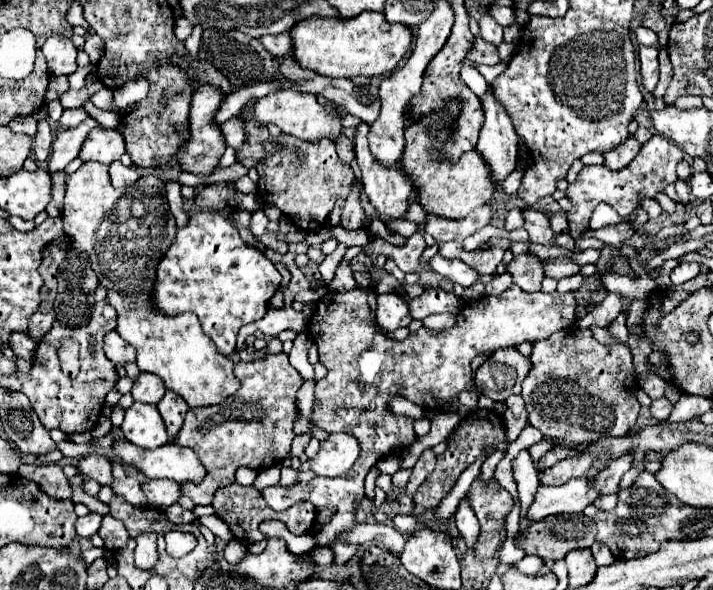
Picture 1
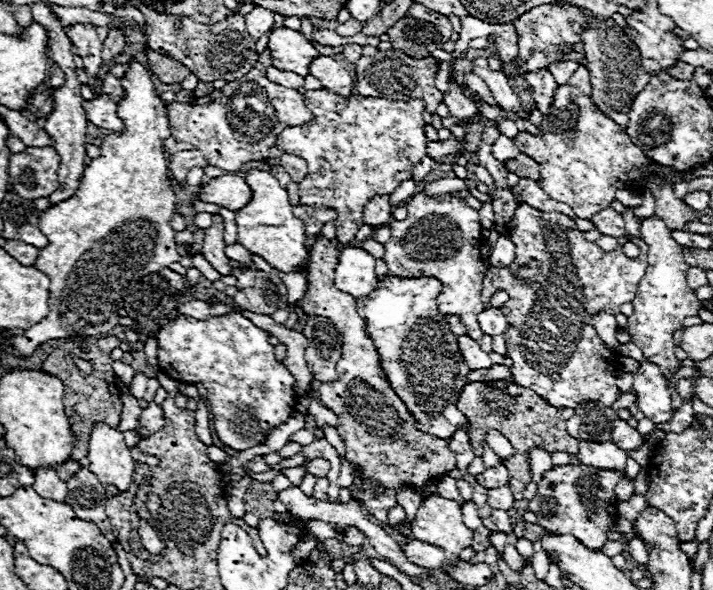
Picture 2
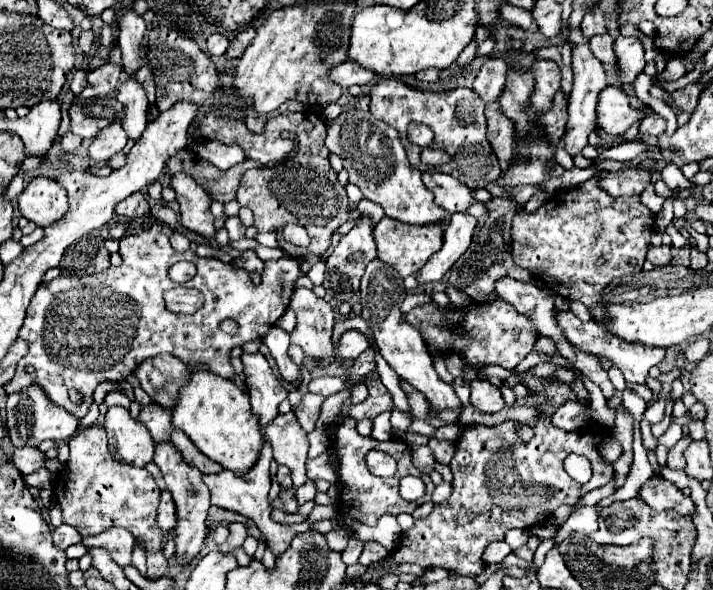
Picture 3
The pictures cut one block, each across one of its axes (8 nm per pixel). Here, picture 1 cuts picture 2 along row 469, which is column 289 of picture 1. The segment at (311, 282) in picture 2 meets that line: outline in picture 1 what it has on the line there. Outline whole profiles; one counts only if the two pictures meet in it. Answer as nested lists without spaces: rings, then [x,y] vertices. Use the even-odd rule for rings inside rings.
[[[282,352],[252,362],[238,362],[234,370],[240,390],[222,404],[190,408],[180,434],[176,434],[176,442],[192,448],[206,468],[202,482],[184,482],[184,486],[180,486],[182,494],[186,494],[194,504],[212,504],[214,492],[222,486],[230,486],[240,466],[264,470],[280,464],[290,454],[294,438],[292,426],[298,416],[296,392],[304,380],[290,366],[288,354]]]

